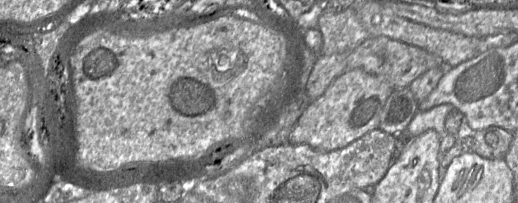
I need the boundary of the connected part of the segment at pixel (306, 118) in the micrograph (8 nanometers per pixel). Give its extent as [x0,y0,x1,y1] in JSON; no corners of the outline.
[289,68,393,151]

